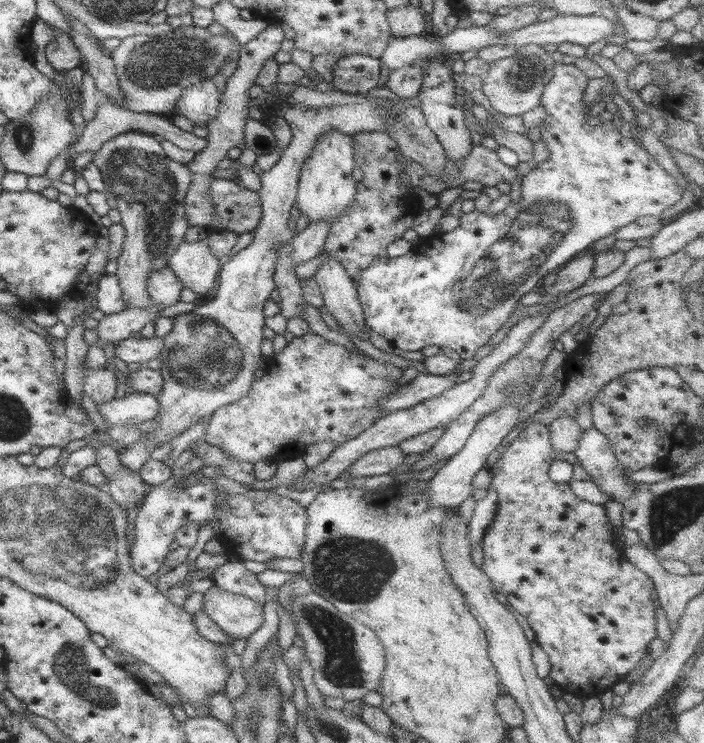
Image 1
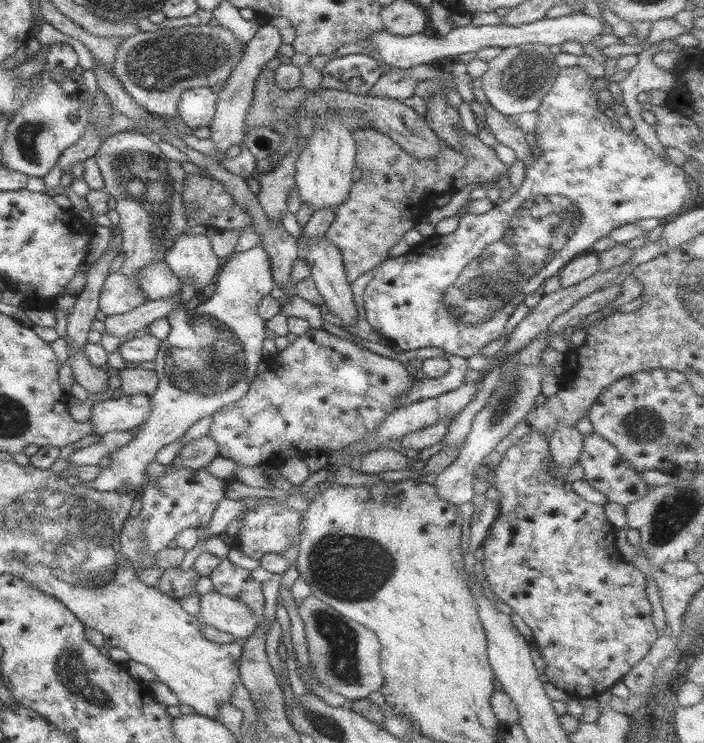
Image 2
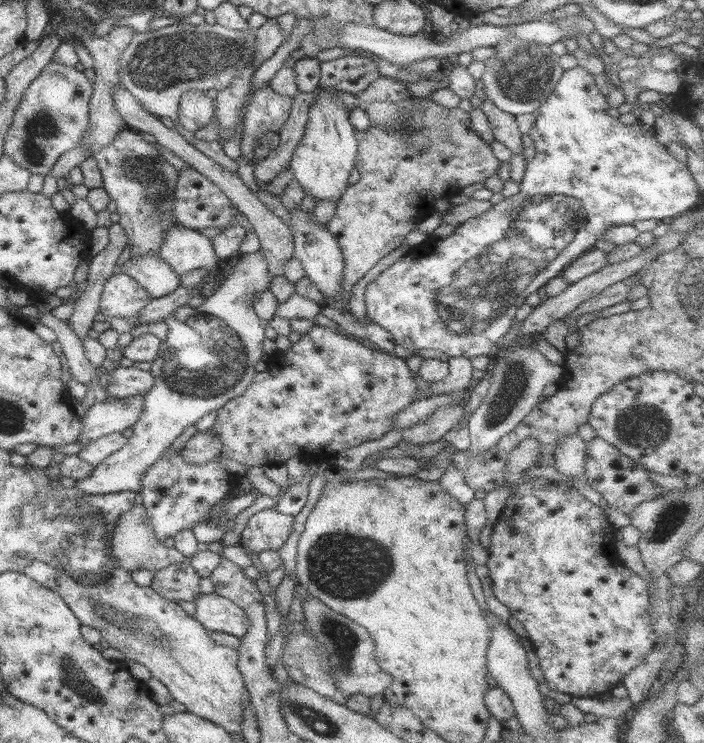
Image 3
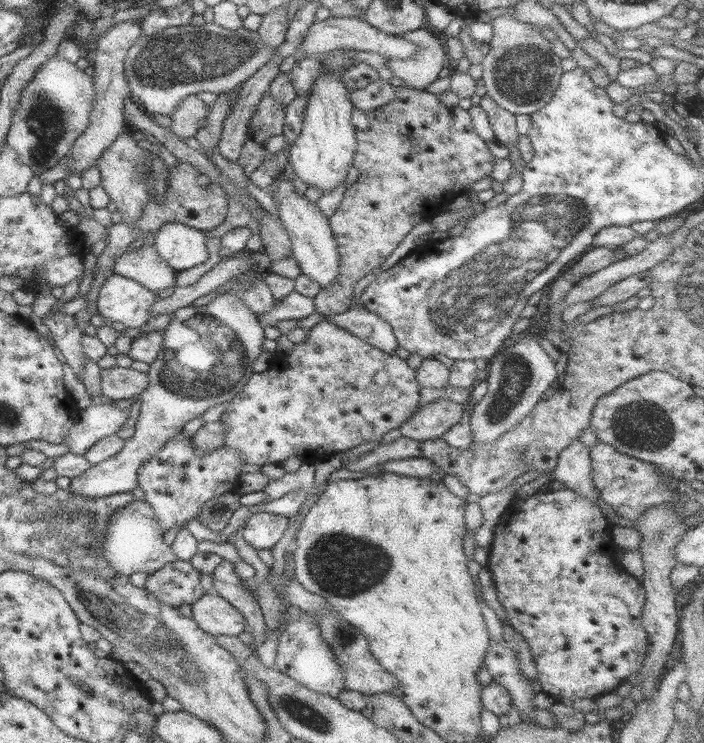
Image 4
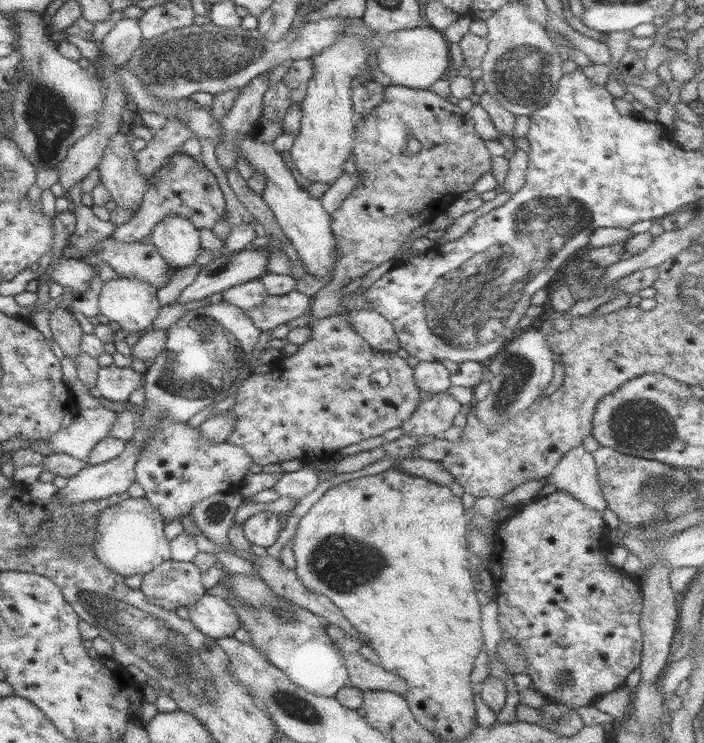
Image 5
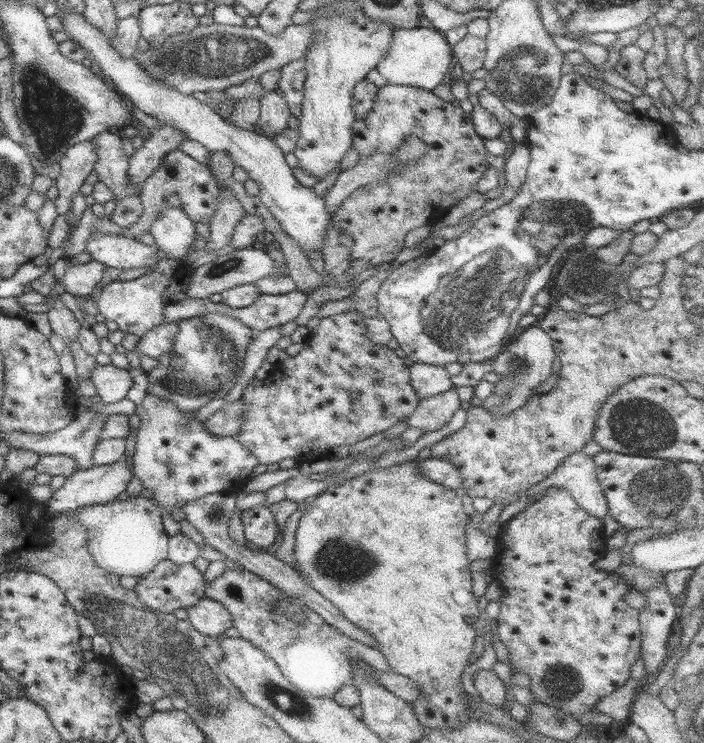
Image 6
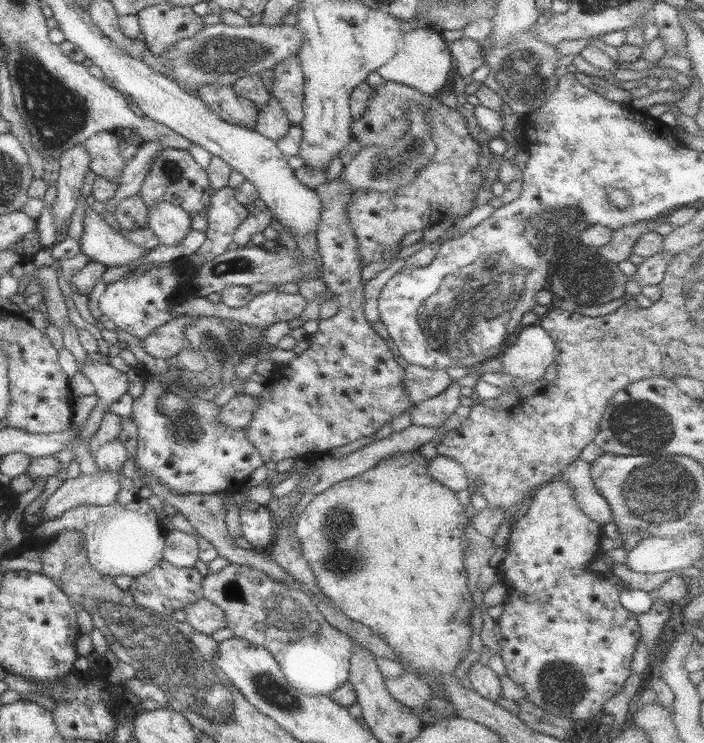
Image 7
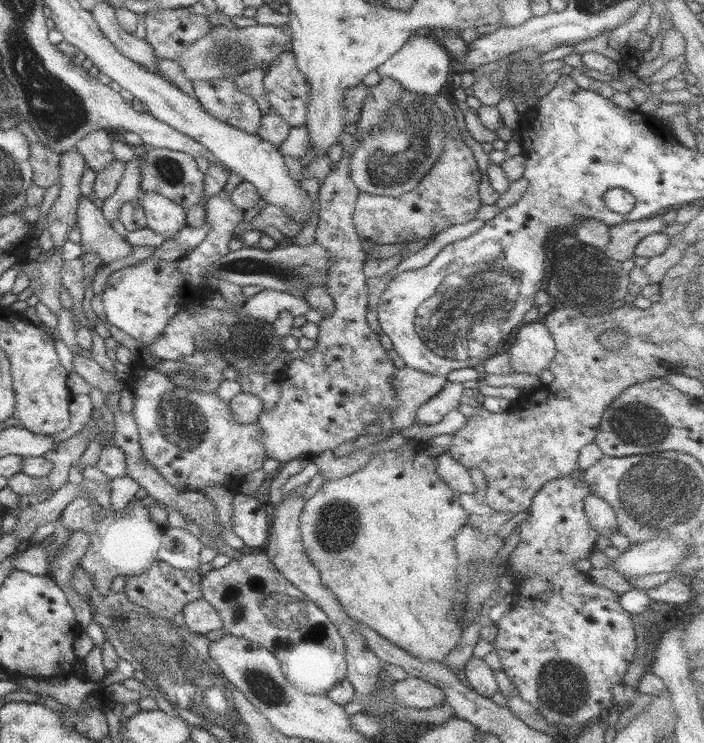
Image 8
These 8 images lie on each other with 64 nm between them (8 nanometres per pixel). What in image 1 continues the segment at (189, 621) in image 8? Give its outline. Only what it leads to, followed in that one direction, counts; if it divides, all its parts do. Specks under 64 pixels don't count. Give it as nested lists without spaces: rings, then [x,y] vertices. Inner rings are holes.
[[[212,586],[204,595],[201,610],[234,639],[248,639],[264,622],[263,604],[246,596],[231,594],[218,586]]]

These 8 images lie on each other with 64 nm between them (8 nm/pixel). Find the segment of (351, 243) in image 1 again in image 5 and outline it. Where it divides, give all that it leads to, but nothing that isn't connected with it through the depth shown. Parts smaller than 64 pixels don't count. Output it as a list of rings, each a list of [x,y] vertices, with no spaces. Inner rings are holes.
[[[391,85],[385,88],[384,101],[366,118],[357,121],[352,157],[357,170],[362,170],[358,185],[348,194],[346,201],[331,214],[331,229],[335,248],[340,252],[332,277],[315,295],[312,313],[316,319],[342,314],[344,294],[342,288],[360,278],[383,262],[393,260],[401,246],[414,230],[433,221],[458,200],[464,192],[472,191],[474,184],[492,170],[492,155],[485,142],[476,133],[472,118],[457,105],[437,96],[430,90]],[[409,138],[421,142],[420,152],[406,156]]]

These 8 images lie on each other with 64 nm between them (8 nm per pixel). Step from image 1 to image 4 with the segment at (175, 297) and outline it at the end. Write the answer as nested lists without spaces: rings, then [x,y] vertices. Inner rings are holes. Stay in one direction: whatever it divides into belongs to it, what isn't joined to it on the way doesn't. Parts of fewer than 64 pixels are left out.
[[[149,244],[120,254],[114,260],[113,271],[139,282],[156,295],[174,286],[178,273],[157,253],[156,247]]]

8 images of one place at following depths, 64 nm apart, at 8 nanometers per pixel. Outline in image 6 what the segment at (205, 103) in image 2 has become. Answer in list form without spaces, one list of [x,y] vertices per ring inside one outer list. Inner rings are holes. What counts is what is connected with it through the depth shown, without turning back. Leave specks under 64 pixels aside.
[[[162,125],[153,130],[145,138],[143,146],[129,157],[128,171],[131,186],[142,187],[164,156],[178,149],[184,140],[187,140],[186,135],[172,126]]]

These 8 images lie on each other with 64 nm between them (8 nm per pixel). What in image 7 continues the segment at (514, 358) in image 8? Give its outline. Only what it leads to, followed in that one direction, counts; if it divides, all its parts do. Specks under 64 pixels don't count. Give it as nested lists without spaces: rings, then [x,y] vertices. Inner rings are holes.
[[[530,325],[528,327],[521,327],[502,352],[502,356],[498,356],[502,358],[502,372],[516,378],[514,379],[514,383],[504,387],[502,395],[495,398],[498,400],[498,409],[500,411],[509,411],[520,402],[521,398],[518,388],[528,386],[534,380],[542,380],[544,378],[548,366],[554,363],[555,350],[556,347],[552,337],[540,326]]]

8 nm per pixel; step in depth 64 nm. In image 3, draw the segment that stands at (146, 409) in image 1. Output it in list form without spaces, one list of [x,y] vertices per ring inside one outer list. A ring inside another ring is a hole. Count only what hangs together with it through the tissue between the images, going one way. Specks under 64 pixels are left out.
[[[144,395],[94,403],[80,419],[82,430],[76,442],[85,448],[91,441],[98,440],[101,436],[113,432],[122,433],[126,428],[136,424],[142,410],[144,410]]]

